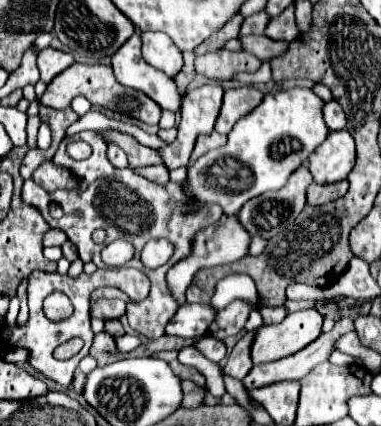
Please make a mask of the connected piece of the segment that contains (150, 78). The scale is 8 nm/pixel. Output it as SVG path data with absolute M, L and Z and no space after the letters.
M134 33L112 55L112 69L120 85L140 89L152 101L156 101L162 109L170 109L174 113L180 111L180 95L178 95L174 81L168 75L160 73L158 69L152 69L140 57L140 35L138 33Z

